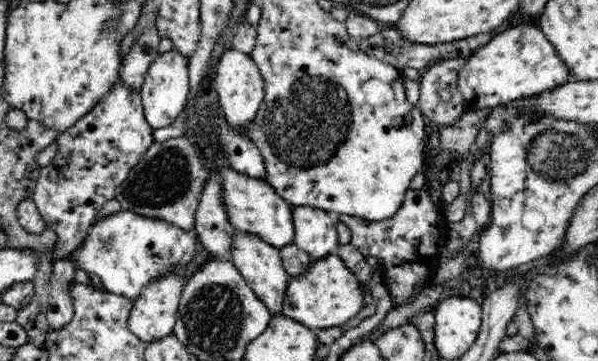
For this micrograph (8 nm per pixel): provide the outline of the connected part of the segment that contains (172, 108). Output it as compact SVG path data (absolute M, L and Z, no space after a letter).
M173 48L172 51L159 53L148 70L140 90L146 121L153 129L169 127L182 114L187 104L190 91L190 61L185 53Z

